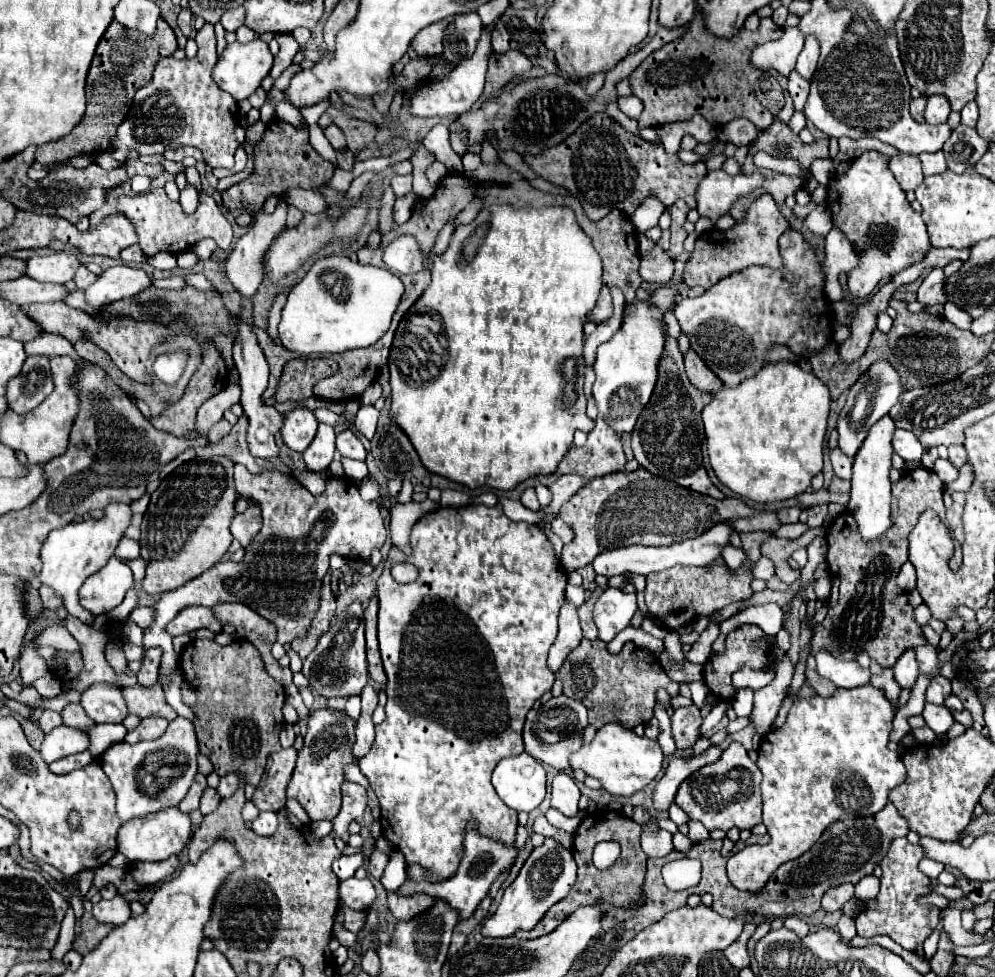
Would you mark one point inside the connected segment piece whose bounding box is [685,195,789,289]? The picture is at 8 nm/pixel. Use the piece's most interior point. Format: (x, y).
(717, 254)

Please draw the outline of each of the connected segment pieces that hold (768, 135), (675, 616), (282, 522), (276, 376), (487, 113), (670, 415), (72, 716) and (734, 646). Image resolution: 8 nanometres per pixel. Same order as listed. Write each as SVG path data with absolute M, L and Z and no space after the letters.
M775 121L771 127L761 131L759 139L749 147L749 155L747 155L745 163L743 163L743 171L745 173L757 171L757 167L753 165L753 155L757 151L767 151L767 153L773 153L773 155L795 157L795 159L801 161L801 165L805 165L803 169L809 171L809 165L811 165L811 161L815 157L829 157L827 149L829 149L829 139L827 137L815 139L811 145L807 145L785 123Z
M755 531L755 533L741 533L743 551L747 553L749 561L739 567L737 575L729 575L727 565L723 559L713 561L711 569L705 567L673 567L663 573L653 573L647 577L647 589L645 589L645 603L653 617L657 617L667 629L677 629L685 623L691 623L697 615L713 615L727 607L729 603L741 601L745 597L751 597L753 591L749 587L751 575L749 567L761 557L761 545L769 541L773 535L767 531Z
M236 463L233 478L240 495L253 497L259 503L263 511L263 527L245 549L249 565L245 561L221 561L179 589L163 593L155 603L157 615L151 629L145 631L143 643L145 647L157 645L163 649L160 675L164 680L179 667L179 655L173 651L171 635L165 633L165 625L183 607L213 607L217 601L249 603L253 611L277 625L277 641L285 645L295 637L305 635L319 605L319 589L329 569L329 557L339 553L345 559L367 561L371 549L383 547L385 543L385 525L377 501L363 501L359 485L349 477L331 477L321 495L311 495L291 473L281 473L277 469L251 473L245 465Z
M253 327L253 333L255 333L255 337L257 337L257 341L259 341L261 349L263 349L263 355L267 357L269 367L271 367L269 387L263 393L263 399L269 401L277 393L277 385L279 385L279 379L281 379L281 373L283 373L283 365L287 365L291 359L295 359L297 353L293 353L293 351L281 347L281 345L273 345L269 335L263 329L259 329L259 327Z
M681 25L681 29L661 29L659 27L657 35L645 47L637 49L635 53L629 53L617 67L613 67L607 73L605 85L591 97L585 95L583 85L579 85L575 81L565 81L565 77L561 77L561 75L529 77L529 79L521 81L513 91L505 91L499 97L485 101L477 111L469 111L469 113L459 115L455 123L463 125L467 129L467 145L469 147L483 143L483 141L491 141L491 145L497 151L511 149L511 151L517 151L519 155L539 155L545 149L551 149L553 145L559 145L561 141L565 141L593 113L603 111L603 113L611 115L615 121L619 121L625 129L633 131L635 135L646 141L657 143L659 138L654 132L654 128L649 127L641 131L637 121L629 119L625 113L619 111L615 83L619 79L625 79L647 55L661 49L669 41L681 37L681 33L685 33L687 29L689 29L689 25Z
M665 333L665 353L659 361L659 379L651 395L651 401L641 411L637 425L631 433L631 447L639 465L651 471L653 475L675 481L681 487L693 489L697 493L715 499L725 499L725 495L711 483L703 467L701 455L701 443L705 439L701 409L711 401L711 397L713 397L711 393L699 391L697 387L691 385L683 369L683 353L679 349L677 339Z
M67 705L63 711L61 711L61 717L63 717L63 723L65 725L71 725L73 729L85 729L89 731L93 727L93 721L89 721L89 717L85 715L83 707L81 705Z
M739 625L733 633L727 635L727 649L723 655L711 655L705 663L703 679L707 687L723 701L731 701L735 689L731 687L731 675L741 667L761 669L769 659L763 651L753 651L753 641L761 637L761 627Z

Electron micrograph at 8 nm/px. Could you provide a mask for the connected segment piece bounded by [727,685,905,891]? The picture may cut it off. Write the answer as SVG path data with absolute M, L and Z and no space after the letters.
M863 685L855 689L837 689L831 697L797 699L787 713L783 727L763 735L757 767L763 773L763 823L771 841L765 847L745 847L729 857L727 875L737 889L759 891L769 875L785 861L801 857L835 821L869 817L889 803L889 793L905 781L905 765L895 751L887 749L893 721L893 705L881 689Z

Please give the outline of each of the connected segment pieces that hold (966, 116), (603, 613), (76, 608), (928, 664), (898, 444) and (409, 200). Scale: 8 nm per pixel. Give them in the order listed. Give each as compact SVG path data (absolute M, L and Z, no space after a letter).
M969 101L963 111L961 111L961 123L965 123L967 127L975 127L977 125L977 119L979 119L979 109L977 109L977 103L975 101Z
M609 587L595 603L593 619L599 629L599 639L609 643L619 631L631 625L633 615L637 613L637 595L629 593L629 597L615 587Z
M113 505L113 509L105 511L103 519L89 519L89 521L75 521L69 523L61 529L55 529L49 533L45 545L41 547L41 561L43 561L43 569L37 575L39 581L47 587L51 587L61 599L63 605L67 607L67 611L71 615L75 615L87 625L91 625L95 621L93 613L85 611L79 603L79 587L83 585L83 581L97 573L113 555L119 539L123 537L123 531L129 527L131 521L131 509L129 505Z
M925 643L917 647L917 661L919 661L919 671L921 673L931 673L937 667L937 651L931 643Z
M895 429L895 435L893 435L893 449L905 461L921 461L925 451L913 433L899 431L899 429Z
M407 193L405 197L395 201L395 221L397 223L405 223L411 217L411 211L413 211L413 205L417 203L417 199L419 197L415 193Z

